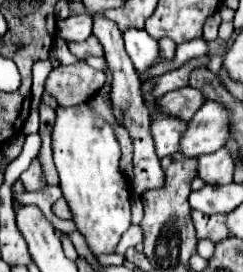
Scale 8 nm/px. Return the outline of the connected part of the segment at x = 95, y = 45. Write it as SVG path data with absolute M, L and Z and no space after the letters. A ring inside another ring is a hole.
M91 35L89 39L81 41L81 43L69 43L69 49L73 55L77 55L79 59L83 59L83 55L93 55L93 57L103 57L103 47L99 47L99 41L95 39L95 35Z

